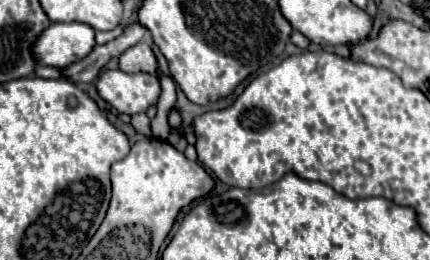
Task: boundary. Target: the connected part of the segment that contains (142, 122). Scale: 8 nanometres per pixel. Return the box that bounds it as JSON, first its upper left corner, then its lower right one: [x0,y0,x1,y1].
[130,112,150,136]

